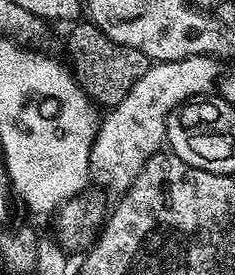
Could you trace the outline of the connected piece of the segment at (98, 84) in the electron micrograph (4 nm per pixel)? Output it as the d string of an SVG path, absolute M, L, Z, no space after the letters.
M79 20L72 26L75 27L67 34L67 54L71 57L69 66L74 77L92 103L114 108L118 102L125 100L125 96L129 96L133 84L145 76L149 59L137 48L109 40L103 29L90 20Z

